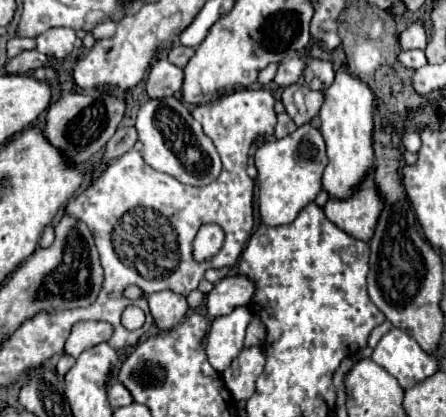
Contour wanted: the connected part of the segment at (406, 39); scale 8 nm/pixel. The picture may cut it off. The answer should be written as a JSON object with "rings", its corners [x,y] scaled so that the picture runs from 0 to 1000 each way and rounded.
{"rings":[[[933,53],[919,58],[906,77],[897,77],[897,110],[901,110],[901,120],[928,120],[928,115],[951,120],[955,115],[951,67]]]}

